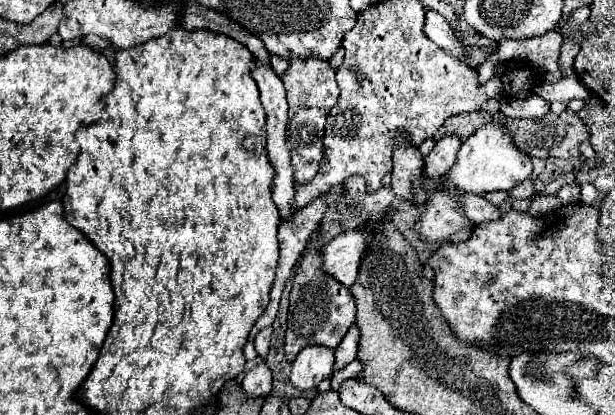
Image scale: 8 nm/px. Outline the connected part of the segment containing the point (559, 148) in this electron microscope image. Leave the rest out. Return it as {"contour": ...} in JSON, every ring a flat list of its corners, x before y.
{"contour":[[569,108,563,114,545,114,541,118,505,118,505,116,497,116,497,118,503,120,503,124,509,128,519,150,537,158,547,158,547,156,579,158,581,144,589,140,589,128,579,118,579,114]]}

